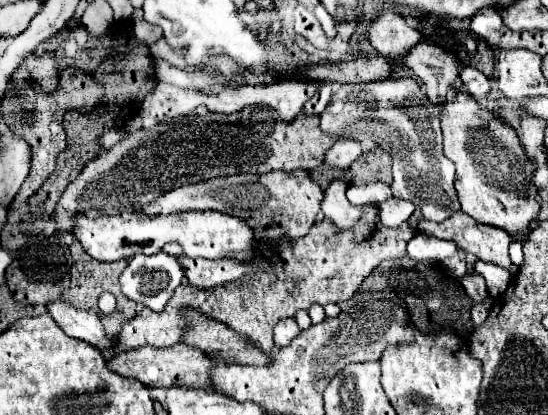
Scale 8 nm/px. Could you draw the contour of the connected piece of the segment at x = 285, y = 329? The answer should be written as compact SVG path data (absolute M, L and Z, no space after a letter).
M284 318L276 324L274 328L274 338L276 338L276 346L286 346L292 338L296 338L300 334L300 328L296 324L294 318Z

